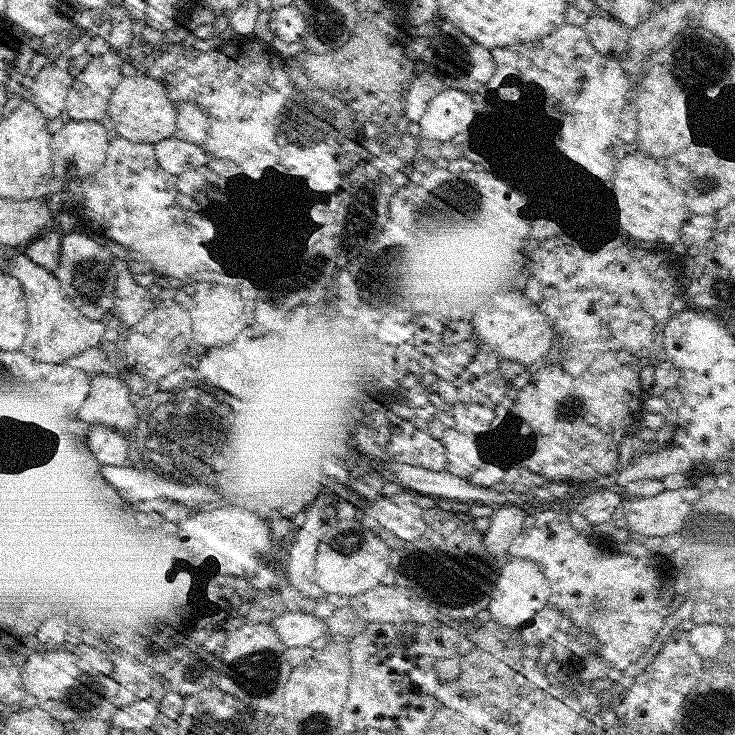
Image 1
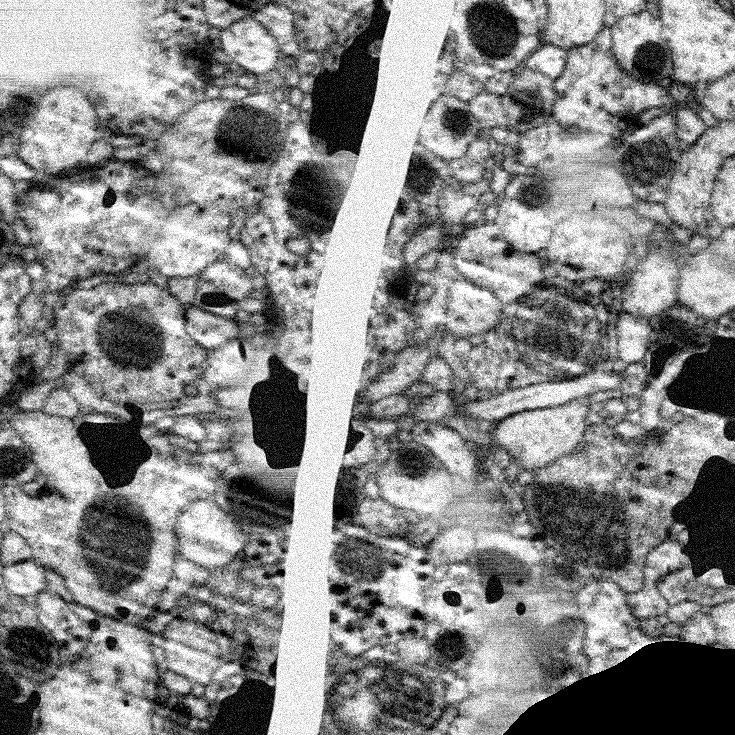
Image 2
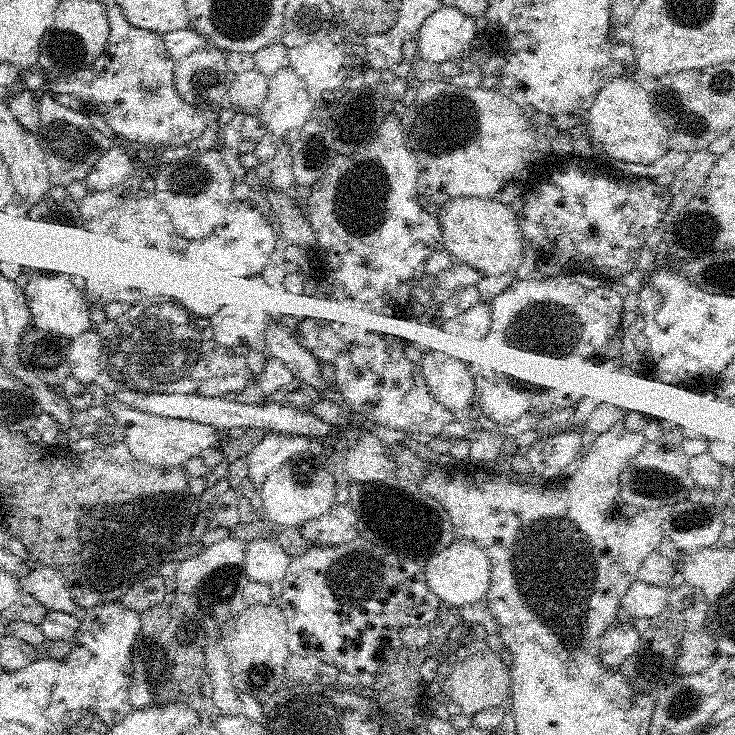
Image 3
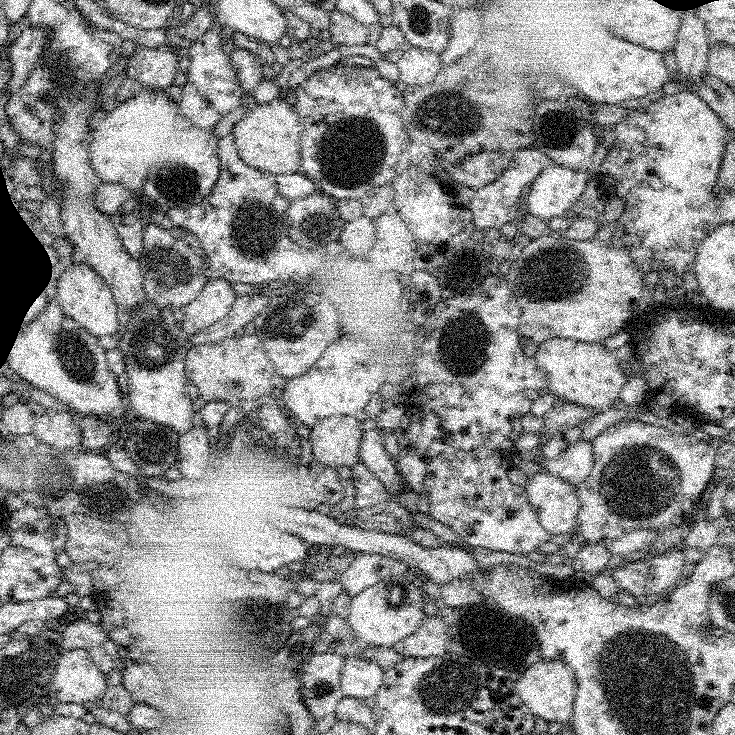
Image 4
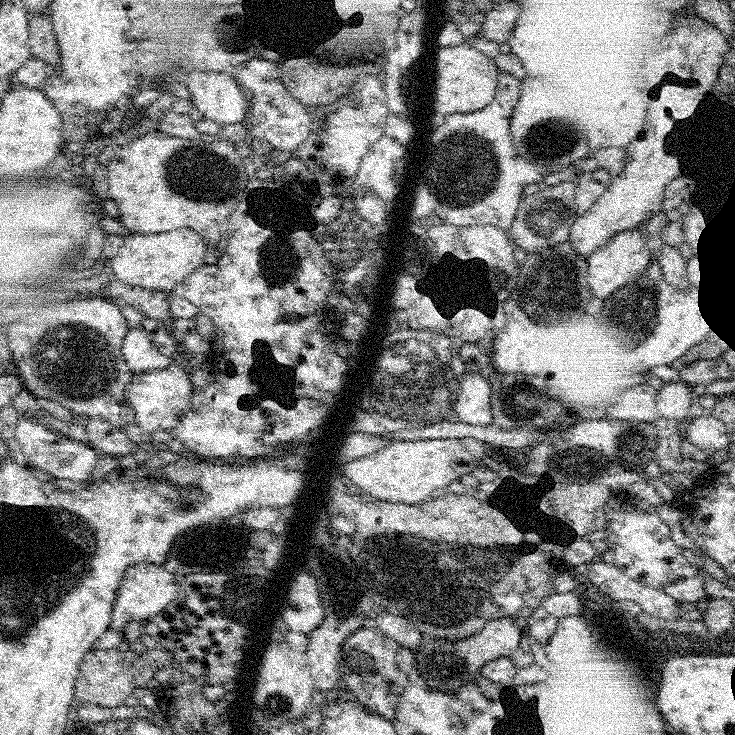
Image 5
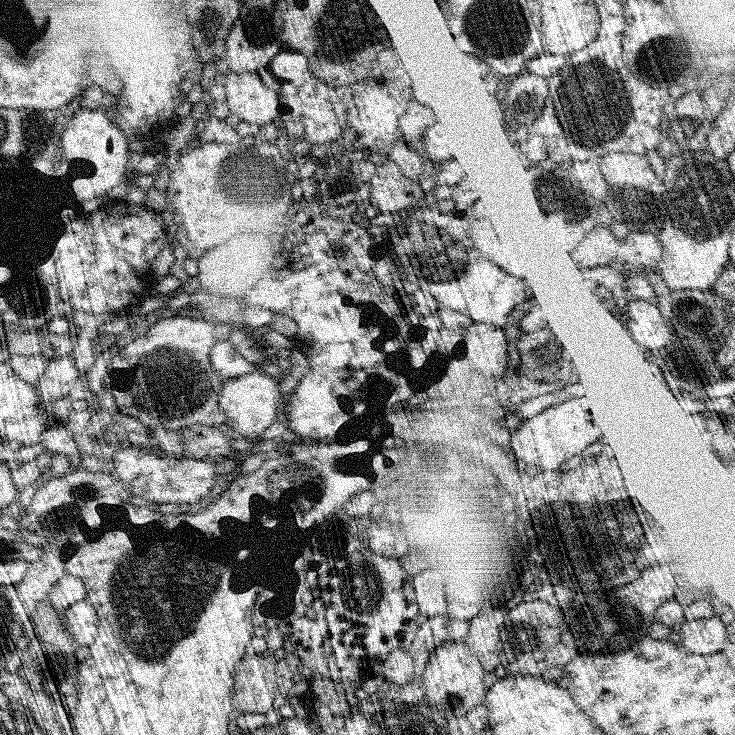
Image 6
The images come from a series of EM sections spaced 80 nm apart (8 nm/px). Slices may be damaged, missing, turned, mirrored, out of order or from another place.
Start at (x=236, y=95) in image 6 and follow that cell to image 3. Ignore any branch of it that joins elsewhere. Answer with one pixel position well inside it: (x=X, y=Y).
(x=446, y=31)

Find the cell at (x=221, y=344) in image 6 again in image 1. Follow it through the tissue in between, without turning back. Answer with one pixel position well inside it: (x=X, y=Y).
(x=474, y=419)

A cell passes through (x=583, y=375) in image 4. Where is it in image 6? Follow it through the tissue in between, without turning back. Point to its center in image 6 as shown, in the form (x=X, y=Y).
(x=232, y=270)

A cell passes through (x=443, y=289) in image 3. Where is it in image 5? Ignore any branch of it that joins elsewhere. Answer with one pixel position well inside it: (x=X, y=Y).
(x=154, y=305)

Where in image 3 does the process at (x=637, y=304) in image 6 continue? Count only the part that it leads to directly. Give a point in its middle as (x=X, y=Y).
(x=84, y=361)

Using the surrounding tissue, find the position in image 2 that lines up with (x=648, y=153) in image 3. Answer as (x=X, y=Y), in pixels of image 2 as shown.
(x=38, y=158)

